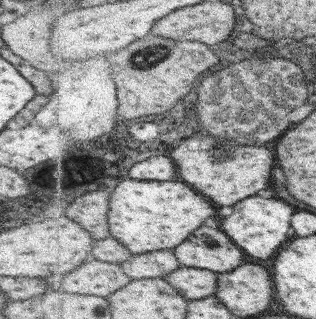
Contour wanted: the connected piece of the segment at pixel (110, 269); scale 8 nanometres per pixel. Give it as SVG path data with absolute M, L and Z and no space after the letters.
M94 260L66 274L64 282L62 282L62 276L56 276L56 282L52 282L52 288L56 290L64 288L66 292L72 292L72 294L94 294L94 296L109 298L110 294L128 286L131 281L131 276L127 275L118 263Z

